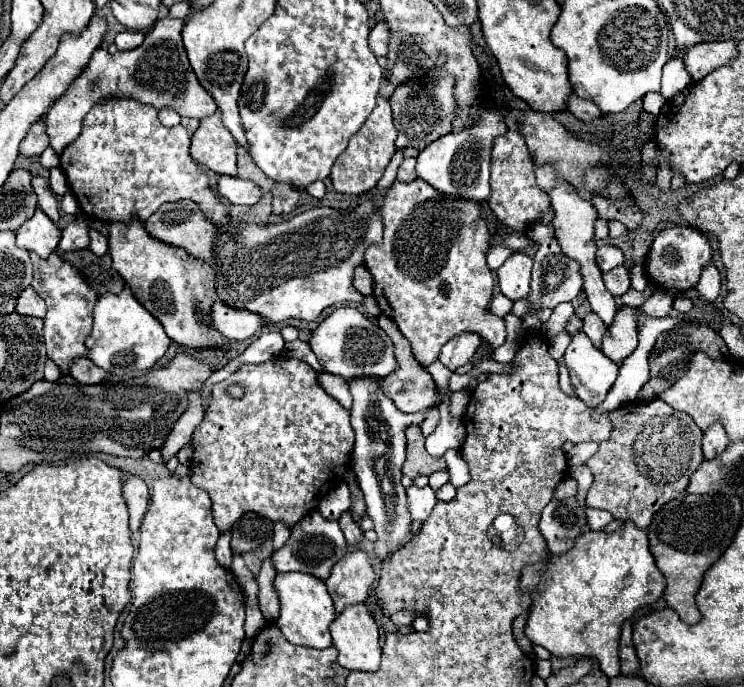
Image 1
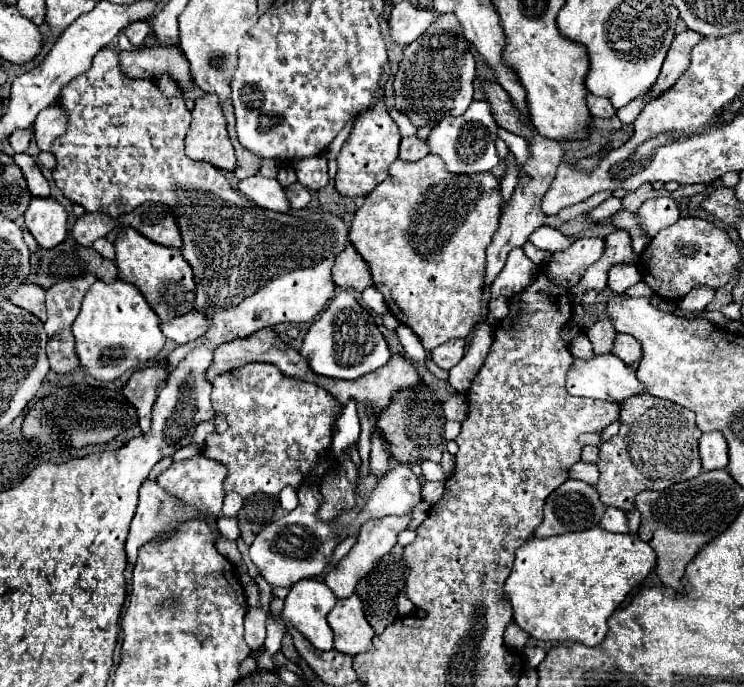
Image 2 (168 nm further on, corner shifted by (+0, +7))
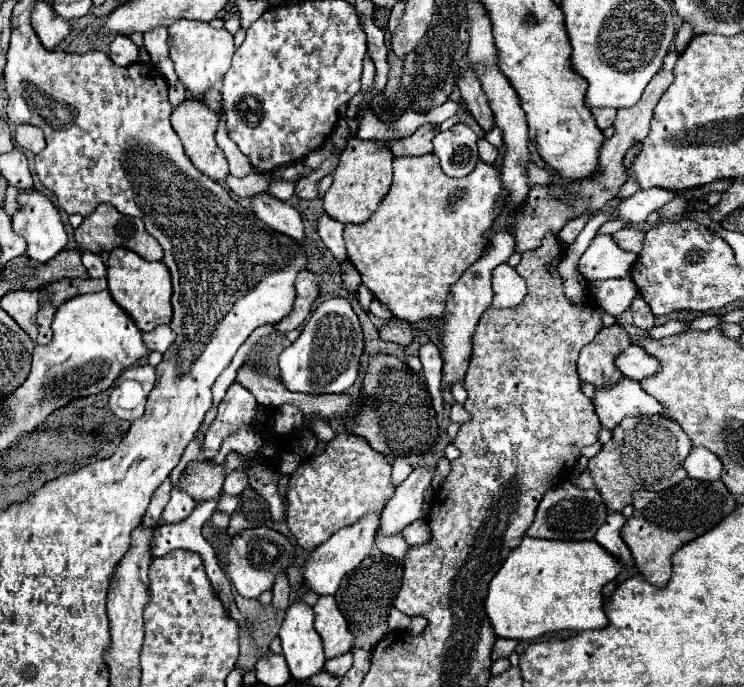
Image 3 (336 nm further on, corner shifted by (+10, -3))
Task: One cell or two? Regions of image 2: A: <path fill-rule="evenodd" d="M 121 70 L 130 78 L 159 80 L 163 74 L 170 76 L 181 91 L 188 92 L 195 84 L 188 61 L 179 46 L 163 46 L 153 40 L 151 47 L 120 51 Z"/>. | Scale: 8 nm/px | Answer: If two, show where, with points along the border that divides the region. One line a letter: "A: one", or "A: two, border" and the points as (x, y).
A: one

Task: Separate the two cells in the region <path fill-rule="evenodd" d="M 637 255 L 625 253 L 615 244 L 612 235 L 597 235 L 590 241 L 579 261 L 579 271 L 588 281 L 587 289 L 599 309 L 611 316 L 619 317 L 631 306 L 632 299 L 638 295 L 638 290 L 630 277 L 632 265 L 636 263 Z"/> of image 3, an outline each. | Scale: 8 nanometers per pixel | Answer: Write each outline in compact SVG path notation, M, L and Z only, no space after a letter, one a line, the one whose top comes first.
M597 235L582 254L578 268L588 282L627 278L636 259L634 253L625 253L620 249L612 235Z
M631 277L591 280L587 289L599 309L614 317L622 315L631 306L632 299L638 295Z

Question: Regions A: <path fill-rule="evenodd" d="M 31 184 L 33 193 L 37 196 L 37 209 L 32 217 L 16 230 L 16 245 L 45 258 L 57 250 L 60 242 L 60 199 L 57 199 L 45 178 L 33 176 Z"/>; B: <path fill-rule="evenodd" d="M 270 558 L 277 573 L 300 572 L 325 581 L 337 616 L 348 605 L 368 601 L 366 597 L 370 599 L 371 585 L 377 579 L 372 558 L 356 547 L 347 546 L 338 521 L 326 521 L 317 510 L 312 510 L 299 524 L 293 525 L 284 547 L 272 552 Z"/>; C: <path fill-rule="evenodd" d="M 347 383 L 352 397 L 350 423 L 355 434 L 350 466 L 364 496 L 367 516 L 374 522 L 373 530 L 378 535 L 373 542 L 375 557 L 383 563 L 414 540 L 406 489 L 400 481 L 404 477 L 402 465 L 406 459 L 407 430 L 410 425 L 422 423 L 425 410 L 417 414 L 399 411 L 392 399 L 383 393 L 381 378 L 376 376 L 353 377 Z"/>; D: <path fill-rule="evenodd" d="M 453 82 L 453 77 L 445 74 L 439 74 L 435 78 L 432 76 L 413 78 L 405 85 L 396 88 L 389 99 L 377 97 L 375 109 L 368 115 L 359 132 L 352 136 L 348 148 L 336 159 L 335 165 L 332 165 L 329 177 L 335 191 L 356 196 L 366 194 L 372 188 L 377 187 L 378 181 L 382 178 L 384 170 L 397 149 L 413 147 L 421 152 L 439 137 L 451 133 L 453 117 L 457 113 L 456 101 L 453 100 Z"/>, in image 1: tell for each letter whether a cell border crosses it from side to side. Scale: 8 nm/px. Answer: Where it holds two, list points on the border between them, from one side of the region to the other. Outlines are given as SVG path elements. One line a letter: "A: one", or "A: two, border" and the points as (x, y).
A: two, border (37, 208), (48, 217), (58, 226)
B: two, border (350, 548), (331, 569), (325, 580)
C: one
D: two, border (389, 99), (392, 124), (396, 131), (394, 145), (397, 148)

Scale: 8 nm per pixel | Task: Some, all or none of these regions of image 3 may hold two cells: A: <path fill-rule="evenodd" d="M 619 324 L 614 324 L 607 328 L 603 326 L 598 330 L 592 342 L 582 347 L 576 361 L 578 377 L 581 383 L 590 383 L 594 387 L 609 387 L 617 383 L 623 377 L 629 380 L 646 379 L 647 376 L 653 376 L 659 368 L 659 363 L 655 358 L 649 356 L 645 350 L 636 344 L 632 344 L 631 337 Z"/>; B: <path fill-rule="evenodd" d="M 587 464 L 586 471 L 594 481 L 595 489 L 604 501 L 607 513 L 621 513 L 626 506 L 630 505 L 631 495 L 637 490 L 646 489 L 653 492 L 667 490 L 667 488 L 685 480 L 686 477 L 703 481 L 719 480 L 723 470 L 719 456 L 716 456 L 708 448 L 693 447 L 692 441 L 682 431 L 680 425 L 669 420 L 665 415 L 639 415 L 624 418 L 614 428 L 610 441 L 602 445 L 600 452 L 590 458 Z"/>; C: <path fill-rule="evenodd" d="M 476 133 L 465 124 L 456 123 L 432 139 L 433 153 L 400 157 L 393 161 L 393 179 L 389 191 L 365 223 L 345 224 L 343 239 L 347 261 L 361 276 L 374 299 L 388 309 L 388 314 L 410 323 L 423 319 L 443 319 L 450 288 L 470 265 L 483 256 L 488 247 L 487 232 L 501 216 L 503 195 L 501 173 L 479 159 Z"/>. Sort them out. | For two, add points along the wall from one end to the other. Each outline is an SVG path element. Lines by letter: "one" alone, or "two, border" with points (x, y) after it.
A: two, border (631, 343), (620, 351), (614, 359), (615, 367), (623, 376)
B: two, border (693, 447), (683, 460), (683, 467), (688, 476)
C: two, border (433, 152), (440, 169), (447, 176), (455, 178), (466, 175), (479, 159)

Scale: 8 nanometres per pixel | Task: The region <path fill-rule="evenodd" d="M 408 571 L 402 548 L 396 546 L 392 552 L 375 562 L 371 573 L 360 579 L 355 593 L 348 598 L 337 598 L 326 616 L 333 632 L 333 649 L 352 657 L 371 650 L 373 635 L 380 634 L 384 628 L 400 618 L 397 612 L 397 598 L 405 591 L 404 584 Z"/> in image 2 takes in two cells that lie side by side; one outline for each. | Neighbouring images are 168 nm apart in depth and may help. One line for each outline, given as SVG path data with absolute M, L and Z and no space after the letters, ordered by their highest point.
M396 546L392 552L385 554L376 561L371 573L363 576L358 582L355 593L363 602L365 616L372 629L374 629L375 634L380 634L384 628L392 625L392 623L400 618L397 612L397 598L405 591L404 584L408 571L409 568L403 558L402 548Z
M356 593L348 598L337 598L326 619L333 632L333 649L352 657L371 650L374 629Z

